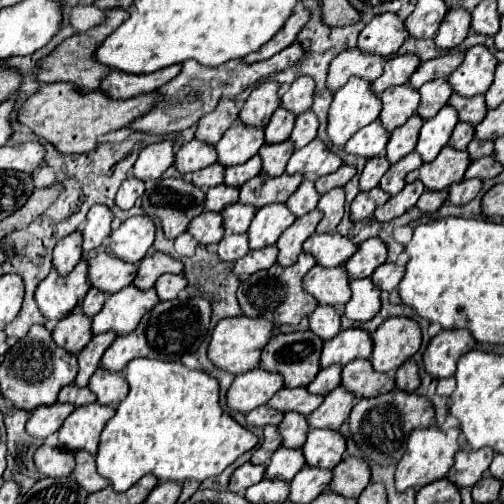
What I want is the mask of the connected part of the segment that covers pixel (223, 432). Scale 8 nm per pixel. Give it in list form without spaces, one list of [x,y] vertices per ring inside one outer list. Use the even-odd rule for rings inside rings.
[[[136,358],[126,366],[126,382],[130,386],[128,396],[116,406],[116,414],[108,420],[100,434],[100,446],[96,454],[98,474],[110,482],[116,492],[126,492],[142,476],[152,474],[158,482],[184,482],[206,480],[218,476],[238,456],[252,450],[258,438],[234,422],[218,404],[218,380],[210,378],[202,370],[190,370],[180,362],[164,362],[152,358]]]

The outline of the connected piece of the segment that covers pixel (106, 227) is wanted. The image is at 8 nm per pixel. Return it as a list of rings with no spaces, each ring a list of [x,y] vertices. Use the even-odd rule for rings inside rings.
[[[96,204],[90,208],[86,216],[86,224],[82,228],[82,238],[84,238],[84,252],[90,252],[92,248],[100,246],[106,236],[110,236],[110,222],[112,222],[112,212],[110,208]]]

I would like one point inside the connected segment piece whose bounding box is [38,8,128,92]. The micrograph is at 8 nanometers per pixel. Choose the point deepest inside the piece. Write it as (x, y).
(74, 60)

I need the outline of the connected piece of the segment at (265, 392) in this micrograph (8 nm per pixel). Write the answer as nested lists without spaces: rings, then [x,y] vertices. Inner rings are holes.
[[[254,368],[252,372],[238,374],[226,394],[226,406],[230,410],[248,412],[266,404],[284,386],[282,376]]]

